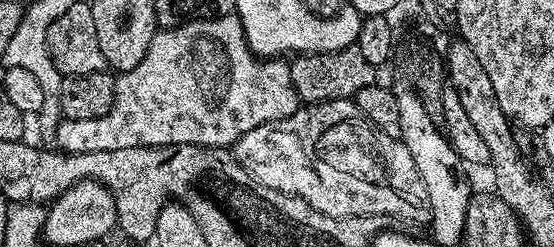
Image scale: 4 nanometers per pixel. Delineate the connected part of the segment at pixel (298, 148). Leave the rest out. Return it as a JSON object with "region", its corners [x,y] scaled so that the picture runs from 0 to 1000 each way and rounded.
{"region":[[[643,405],[592,409],[581,425],[551,425],[549,433],[538,437],[536,453],[525,462],[523,474],[513,474],[489,498],[475,498],[468,514],[446,530],[430,571],[421,575],[417,615],[424,648],[469,749],[480,749],[505,781],[522,781],[527,798],[543,798],[556,830],[569,838],[569,854],[576,854],[592,879],[700,874],[704,887],[715,887],[718,879],[724,895],[755,895],[756,907],[767,915],[773,915],[778,899],[778,822],[771,789],[771,757],[764,757],[760,713],[749,676],[749,644],[742,644],[742,611],[735,611],[735,595],[722,563],[699,547],[691,530],[684,530],[684,514],[677,514],[677,498],[670,498],[670,482],[662,482],[655,466],[655,449],[648,449]]]}

